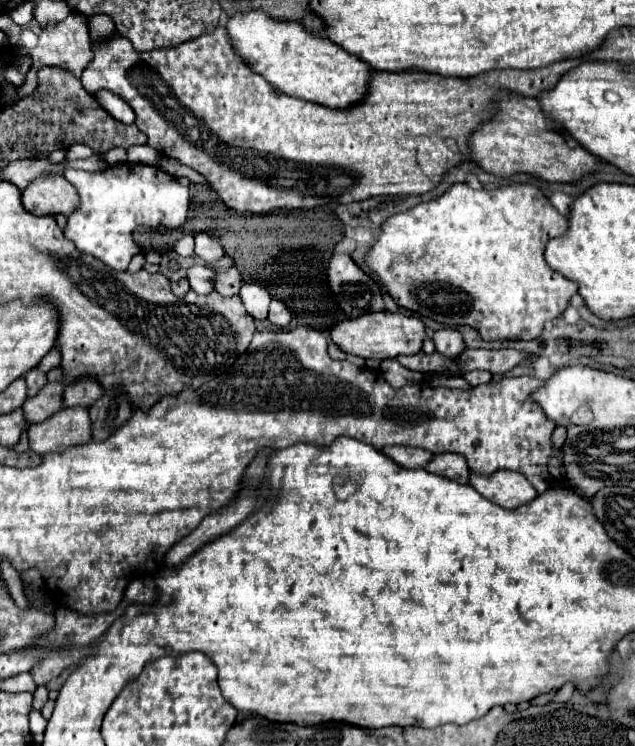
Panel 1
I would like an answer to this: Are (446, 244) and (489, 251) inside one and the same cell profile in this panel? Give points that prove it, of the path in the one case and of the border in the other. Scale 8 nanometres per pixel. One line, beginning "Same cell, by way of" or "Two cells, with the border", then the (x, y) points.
Same cell, by way of (468, 251)

